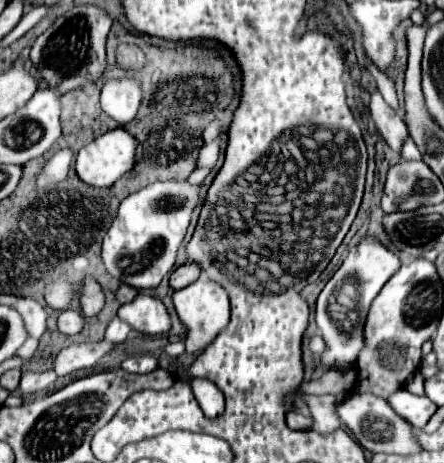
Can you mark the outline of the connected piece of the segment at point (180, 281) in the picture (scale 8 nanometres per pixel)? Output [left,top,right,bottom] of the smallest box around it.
[169,261,201,291]

